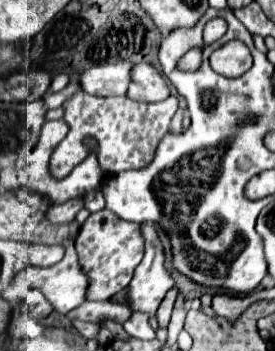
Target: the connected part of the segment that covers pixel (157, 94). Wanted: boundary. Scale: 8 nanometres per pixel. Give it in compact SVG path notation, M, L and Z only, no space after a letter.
M143 62L133 68L127 96L139 102L159 102L169 96L169 88L159 70Z

